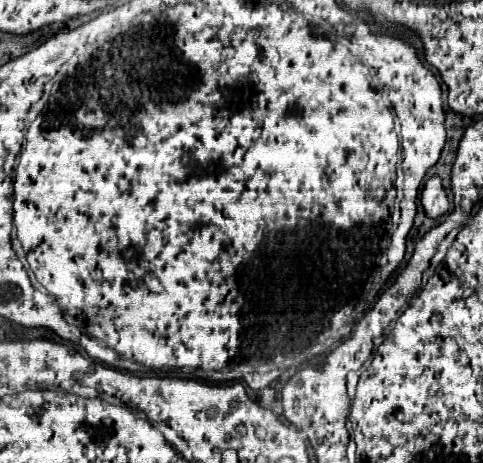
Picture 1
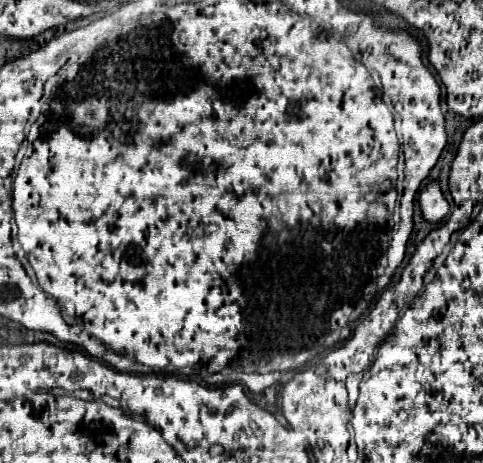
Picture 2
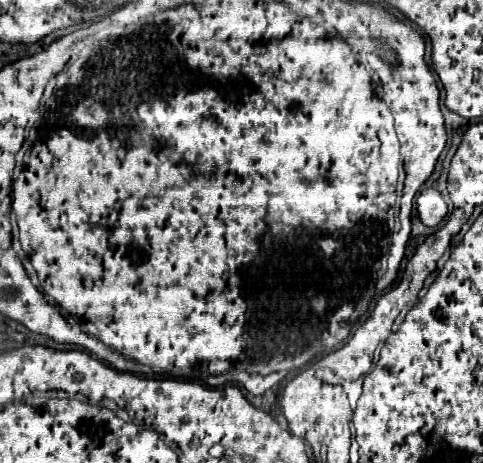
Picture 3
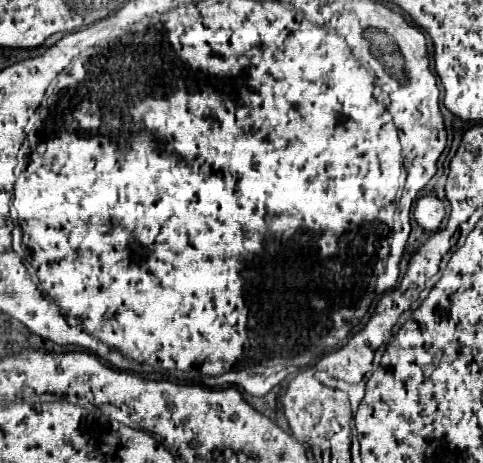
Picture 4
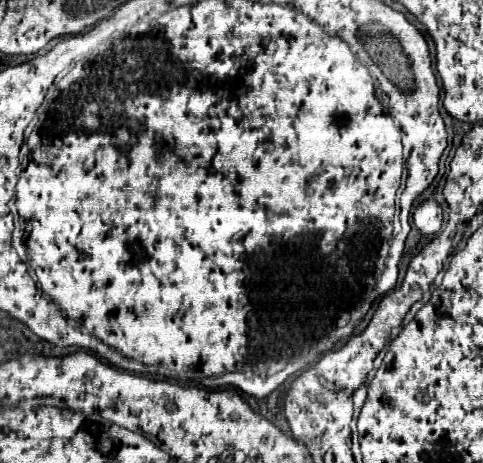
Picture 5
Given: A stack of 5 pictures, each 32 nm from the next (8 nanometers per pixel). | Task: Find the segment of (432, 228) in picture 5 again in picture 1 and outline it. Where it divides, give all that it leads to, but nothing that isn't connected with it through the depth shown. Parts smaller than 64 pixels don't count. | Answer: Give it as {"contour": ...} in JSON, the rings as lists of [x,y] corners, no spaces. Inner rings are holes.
{"contour":[[[432,176],[428,178],[422,194],[420,194],[420,204],[426,212],[428,218],[440,218],[448,212],[450,208],[450,202],[446,198],[446,190],[442,188],[442,180],[438,176]]]}

